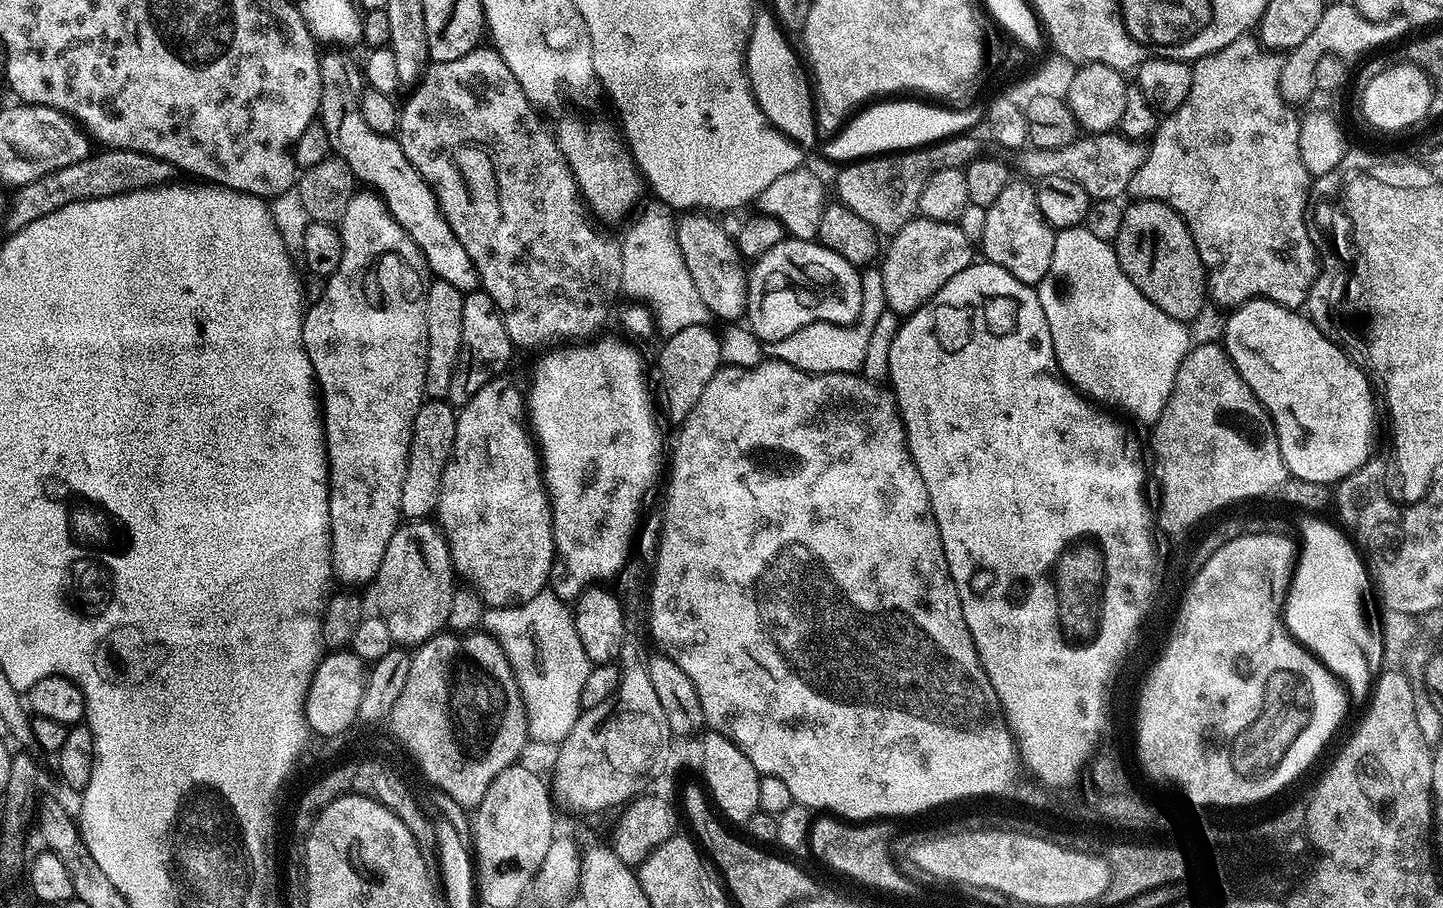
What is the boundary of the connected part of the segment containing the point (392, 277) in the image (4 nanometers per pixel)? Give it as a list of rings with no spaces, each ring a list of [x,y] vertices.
[[[370,190],[357,191],[355,196],[350,198],[350,206],[346,206],[346,214],[342,214],[339,225],[340,237],[342,238],[342,262],[338,262],[338,270],[334,270],[334,274],[327,277],[324,285],[324,293],[320,300],[314,301],[307,305],[304,314],[304,325],[302,326],[302,342],[306,354],[310,358],[310,366],[312,367],[313,377],[318,385],[319,395],[322,397],[322,423],[324,425],[324,449],[328,452],[328,505],[330,506],[330,535],[332,536],[332,570],[337,581],[341,580],[341,585],[356,586],[352,584],[364,584],[375,581],[378,574],[378,566],[382,566],[382,557],[386,554],[386,546],[390,542],[390,538],[394,538],[397,528],[402,523],[400,515],[400,503],[402,502],[402,486],[401,482],[406,478],[406,466],[408,465],[408,455],[410,454],[410,442],[412,441],[412,423],[418,414],[421,404],[426,399],[424,383],[426,382],[426,358],[428,357],[428,335],[426,334],[426,298],[428,297],[428,285],[430,283],[430,273],[428,263],[424,260],[424,255],[418,250],[418,246],[410,238],[410,234],[406,234],[406,230],[402,230],[402,226],[398,226],[398,222],[394,222],[394,218],[388,212],[384,201],[380,199],[374,192]]]

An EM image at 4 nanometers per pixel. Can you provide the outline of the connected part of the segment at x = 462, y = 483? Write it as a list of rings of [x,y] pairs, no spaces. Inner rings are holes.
[[[497,378],[486,382],[470,402],[456,413],[456,433],[452,456],[442,474],[440,500],[435,515],[448,538],[452,567],[470,576],[476,590],[493,608],[524,604],[534,594],[545,591],[552,559],[557,559],[552,533],[552,502],[544,481],[542,456],[526,423],[526,396],[514,381]]]

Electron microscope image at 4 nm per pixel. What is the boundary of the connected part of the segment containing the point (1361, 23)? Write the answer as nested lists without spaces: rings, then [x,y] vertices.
[[[1350,2],[1329,3],[1325,7],[1322,18],[1318,18],[1318,26],[1314,26],[1314,30],[1310,30],[1310,35],[1287,53],[1285,62],[1280,67],[1280,93],[1289,102],[1306,99],[1308,95],[1313,95],[1316,87],[1314,66],[1318,66],[1318,58],[1360,56],[1371,48],[1380,48],[1383,44],[1398,39],[1407,28],[1408,20],[1404,14],[1397,14],[1391,20],[1371,20],[1363,16]]]

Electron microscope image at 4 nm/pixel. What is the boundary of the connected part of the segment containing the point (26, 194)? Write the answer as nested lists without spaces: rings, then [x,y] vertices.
[[[128,148],[102,151],[104,152],[98,156],[90,154],[82,162],[74,162],[74,166],[62,166],[62,170],[54,170],[34,182],[19,185],[20,194],[8,214],[10,220],[7,231],[13,233],[22,230],[30,226],[30,222],[38,222],[38,218],[46,218],[46,214],[54,214],[54,210],[70,206],[70,202],[121,196],[147,188],[162,188],[177,179],[178,169],[162,158],[154,158],[145,152],[132,152]]]

